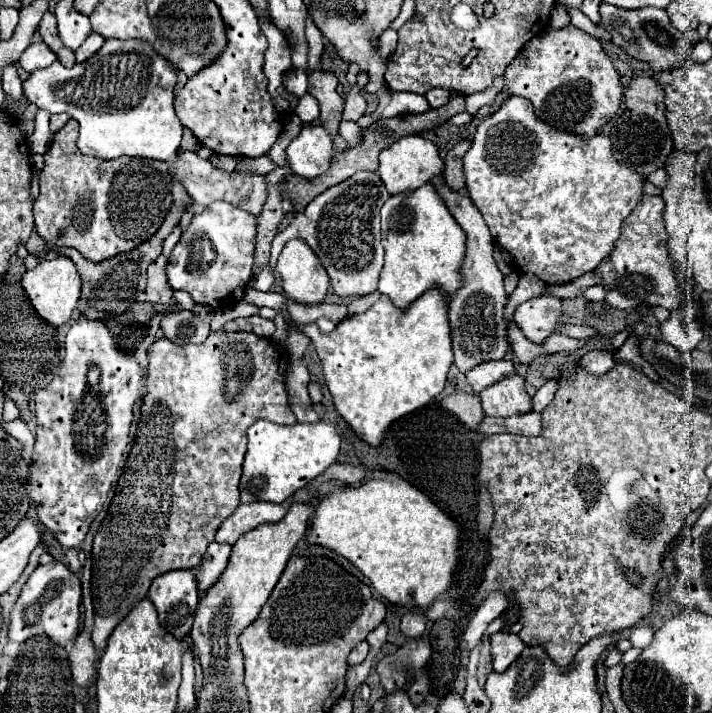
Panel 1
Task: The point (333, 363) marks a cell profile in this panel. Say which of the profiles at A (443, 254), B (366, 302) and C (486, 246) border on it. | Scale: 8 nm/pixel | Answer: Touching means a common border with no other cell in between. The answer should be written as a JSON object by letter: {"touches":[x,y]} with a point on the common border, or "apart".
{"A":{"touches":[415,299]},"B":{"touches":[368,308]},"C":{"touches":[450,332]}}

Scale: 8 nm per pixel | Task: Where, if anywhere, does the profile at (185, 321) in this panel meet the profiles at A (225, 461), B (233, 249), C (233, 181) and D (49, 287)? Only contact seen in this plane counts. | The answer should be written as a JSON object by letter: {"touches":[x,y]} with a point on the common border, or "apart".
{"A":{"touches":[187,343]},"B":{"touches":[206,305]},"C":"apart","D":"apart"}

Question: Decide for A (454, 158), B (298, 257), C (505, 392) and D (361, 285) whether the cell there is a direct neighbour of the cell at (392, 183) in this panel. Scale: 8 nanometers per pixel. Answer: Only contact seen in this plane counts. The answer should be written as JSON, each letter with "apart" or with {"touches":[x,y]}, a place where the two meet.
{"A":{"touches":[444,165]},"B":"apart","C":"apart","D":{"touches":[383,184]}}

